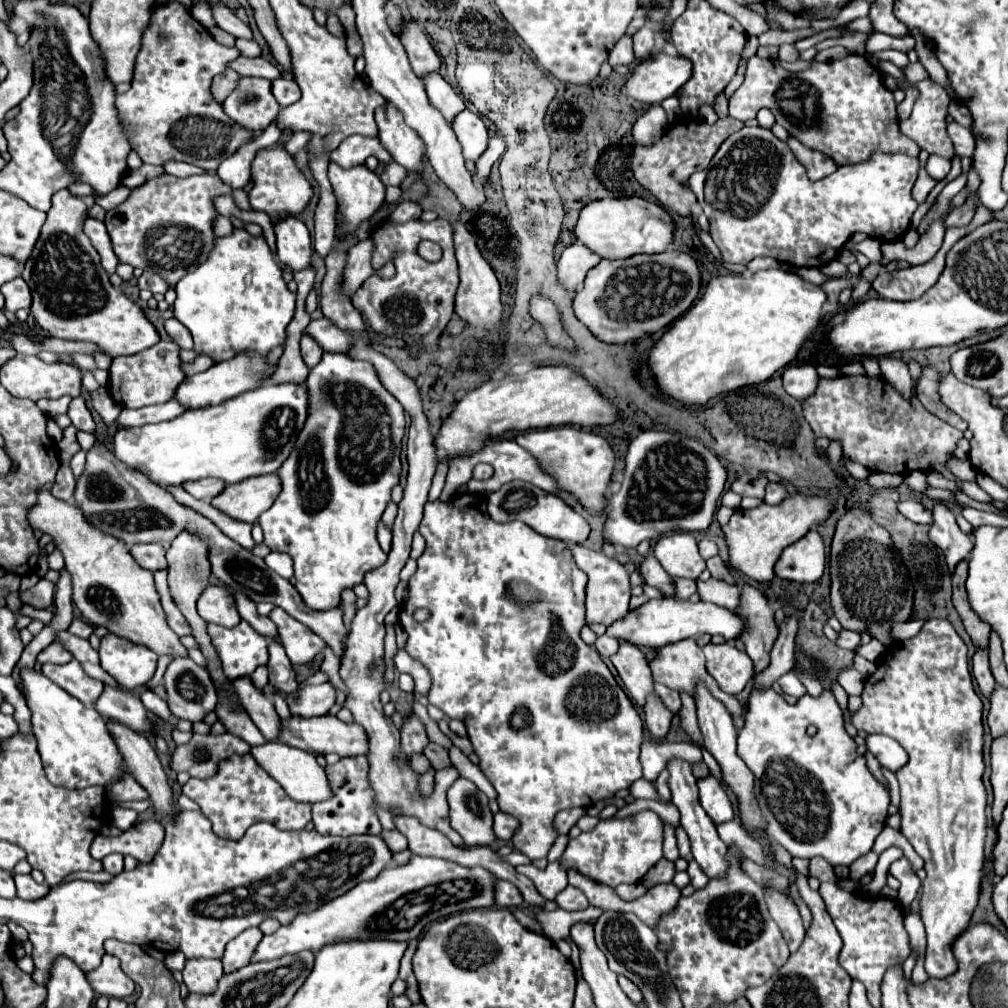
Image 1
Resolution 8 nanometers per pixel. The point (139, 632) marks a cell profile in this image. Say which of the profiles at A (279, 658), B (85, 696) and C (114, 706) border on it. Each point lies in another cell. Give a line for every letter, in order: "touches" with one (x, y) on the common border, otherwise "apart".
A: apart
B: apart
C: apart

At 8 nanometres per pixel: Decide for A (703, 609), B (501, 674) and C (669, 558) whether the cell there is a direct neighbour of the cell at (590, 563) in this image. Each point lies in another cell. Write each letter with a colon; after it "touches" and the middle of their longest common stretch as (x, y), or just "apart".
A: touches (618, 618)
B: touches (586, 583)
C: apart

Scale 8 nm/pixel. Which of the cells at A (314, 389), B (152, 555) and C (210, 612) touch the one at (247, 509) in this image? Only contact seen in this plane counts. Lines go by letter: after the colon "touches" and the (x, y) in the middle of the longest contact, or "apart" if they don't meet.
A: touches (275, 498)
B: apart
C: apart

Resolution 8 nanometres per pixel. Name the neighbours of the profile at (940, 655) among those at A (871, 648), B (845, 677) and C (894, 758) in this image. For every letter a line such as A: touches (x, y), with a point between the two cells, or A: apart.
A: touches (884, 655)
B: touches (863, 686)
C: touches (898, 744)

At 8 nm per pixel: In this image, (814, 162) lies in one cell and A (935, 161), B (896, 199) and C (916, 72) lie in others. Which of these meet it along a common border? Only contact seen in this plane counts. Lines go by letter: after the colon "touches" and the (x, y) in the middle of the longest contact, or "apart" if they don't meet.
A: apart
B: touches (804, 166)
C: apart

